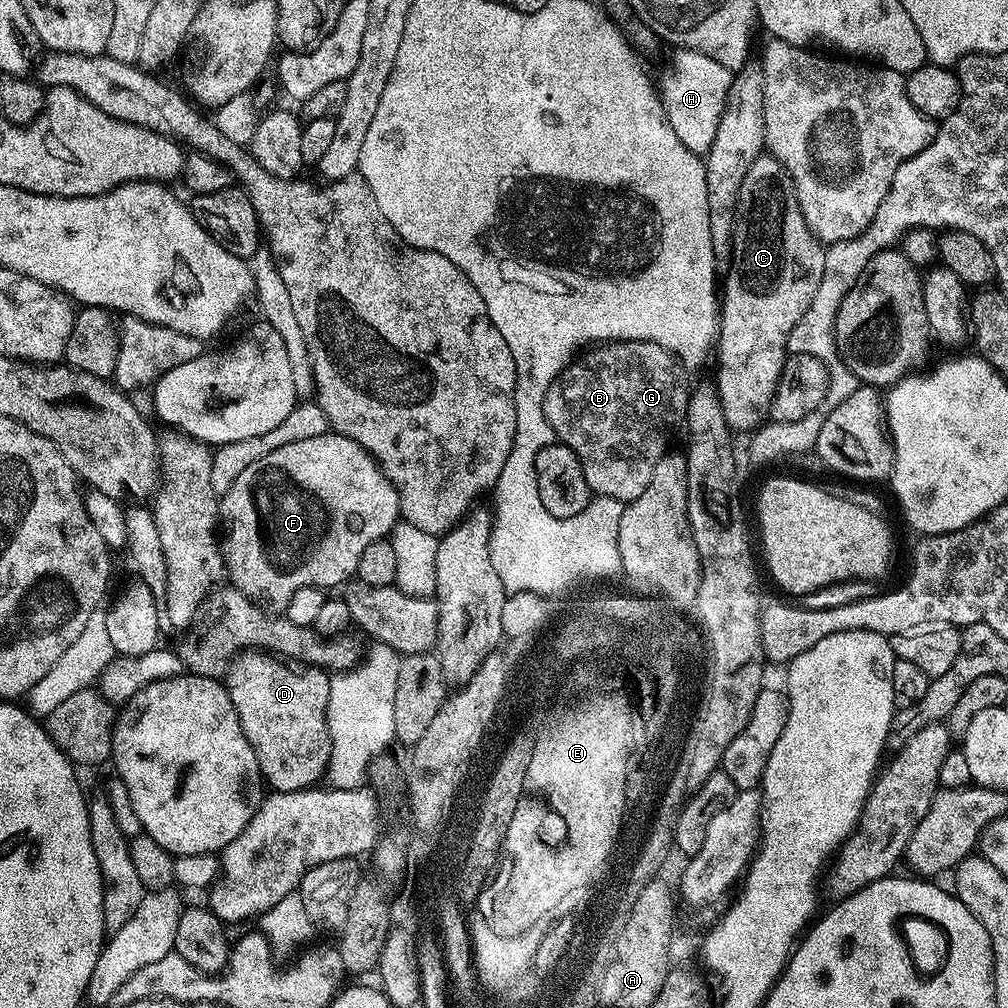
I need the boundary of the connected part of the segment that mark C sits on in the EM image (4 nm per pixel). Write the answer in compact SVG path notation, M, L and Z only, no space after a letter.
M761 154L757 160L746 170L746 178L742 178L742 190L738 194L738 206L736 207L736 221L732 227L732 260L726 266L728 277L722 280L722 303L720 307L720 323L718 325L718 356L720 352L720 369L716 372L716 381L714 387L716 395L720 397L720 408L725 413L725 420L729 429L740 432L751 433L753 430L761 427L769 419L772 410L772 399L778 386L778 378L784 369L784 361L788 352L788 339L790 330L798 326L798 318L806 314L806 306L810 306L810 301L814 299L814 294L818 290L818 282L822 282L822 270L826 266L824 253L825 245L810 230L806 218L802 214L802 206L796 197L796 191L792 185L792 179L786 169L776 161L775 156L771 154Z

